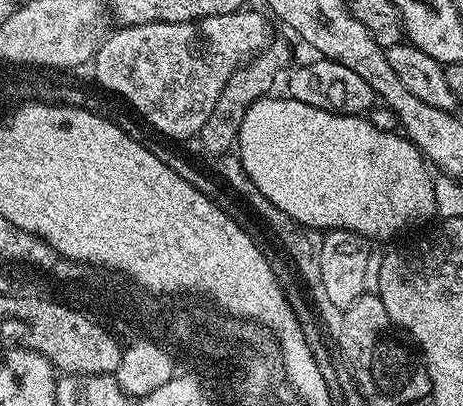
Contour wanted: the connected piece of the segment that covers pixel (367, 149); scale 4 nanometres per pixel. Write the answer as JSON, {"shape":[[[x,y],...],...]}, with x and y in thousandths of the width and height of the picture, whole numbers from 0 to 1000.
{"shape":[[[553,241],[533,264],[521,300],[516,333],[512,342],[512,382],[518,399],[529,409],[538,438],[546,438],[551,456],[624,537],[633,537],[646,552],[659,552],[665,562],[687,562],[691,567],[713,567],[717,562],[743,562],[756,571],[769,571],[795,586],[808,581],[844,581],[851,571],[862,571],[868,562],[879,562],[886,552],[896,552],[903,542],[914,542],[920,532],[937,534],[940,520],[940,448],[933,426],[922,426],[927,416],[924,397],[911,374],[888,352],[886,345],[853,325],[834,325],[819,318],[799,293],[782,283],[771,286],[732,286],[726,276],[704,276],[676,261],[659,261],[659,251],[641,251],[626,241],[611,246],[566,246]]]}

